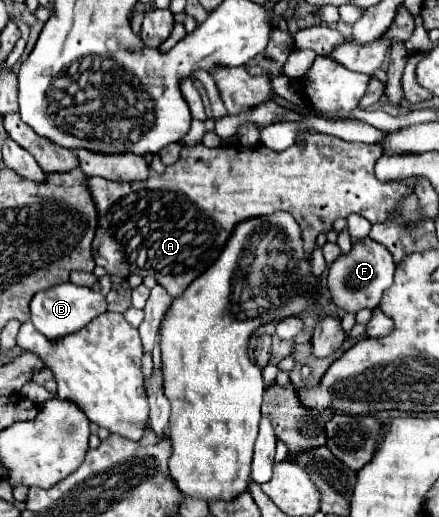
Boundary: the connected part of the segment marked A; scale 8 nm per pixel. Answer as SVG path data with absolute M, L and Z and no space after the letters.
M303 133L301 139L305 139L303 149L293 145L285 151L271 151L261 143L253 147L225 145L219 149L209 149L199 143L195 145L195 159L179 157L173 165L167 165L165 173L155 173L149 167L149 179L137 183L87 177L85 185L89 187L91 199L99 215L99 225L93 239L95 265L101 265L107 269L109 275L119 275L123 279L129 275L153 275L171 297L177 297L197 275L201 275L217 259L233 227L243 219L269 215L277 209L289 211L301 225L305 253L307 257L311 257L315 237L321 231L329 231L335 219L359 213L371 223L385 221L395 209L395 203L409 191L413 191L415 177L397 183L377 181L373 167L375 161L381 157L381 147L367 143L347 143L339 137L325 133Z

